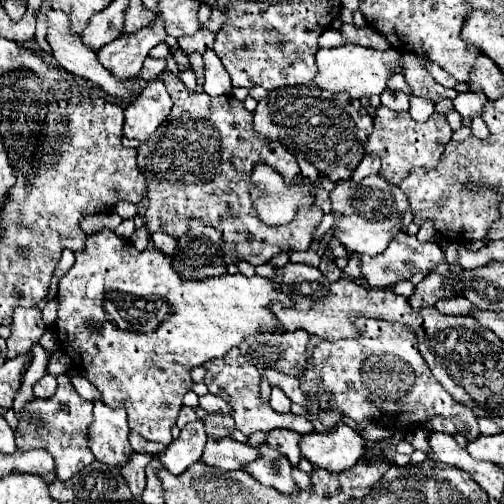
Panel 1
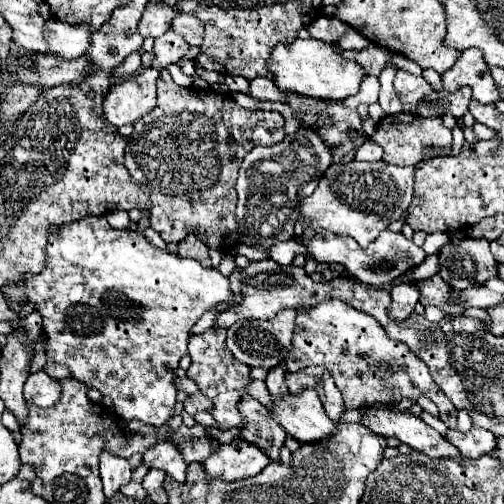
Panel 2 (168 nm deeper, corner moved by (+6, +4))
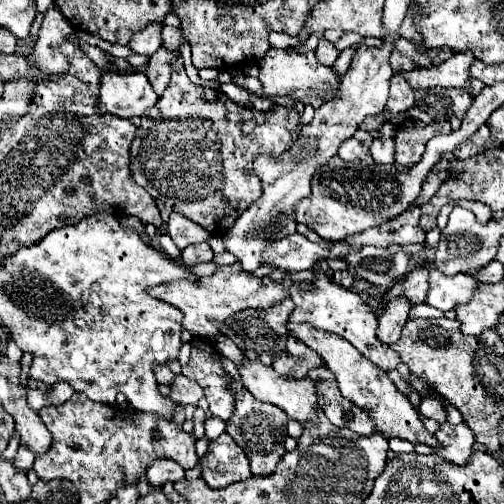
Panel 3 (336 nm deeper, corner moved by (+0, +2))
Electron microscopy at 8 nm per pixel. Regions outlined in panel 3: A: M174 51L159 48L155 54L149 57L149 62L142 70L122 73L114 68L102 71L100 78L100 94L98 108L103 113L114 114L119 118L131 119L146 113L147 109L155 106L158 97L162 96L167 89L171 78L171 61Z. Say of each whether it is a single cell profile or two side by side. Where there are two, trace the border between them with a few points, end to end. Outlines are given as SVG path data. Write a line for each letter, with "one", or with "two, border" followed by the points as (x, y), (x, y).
A: two, border (142, 69), (147, 82), (158, 96)

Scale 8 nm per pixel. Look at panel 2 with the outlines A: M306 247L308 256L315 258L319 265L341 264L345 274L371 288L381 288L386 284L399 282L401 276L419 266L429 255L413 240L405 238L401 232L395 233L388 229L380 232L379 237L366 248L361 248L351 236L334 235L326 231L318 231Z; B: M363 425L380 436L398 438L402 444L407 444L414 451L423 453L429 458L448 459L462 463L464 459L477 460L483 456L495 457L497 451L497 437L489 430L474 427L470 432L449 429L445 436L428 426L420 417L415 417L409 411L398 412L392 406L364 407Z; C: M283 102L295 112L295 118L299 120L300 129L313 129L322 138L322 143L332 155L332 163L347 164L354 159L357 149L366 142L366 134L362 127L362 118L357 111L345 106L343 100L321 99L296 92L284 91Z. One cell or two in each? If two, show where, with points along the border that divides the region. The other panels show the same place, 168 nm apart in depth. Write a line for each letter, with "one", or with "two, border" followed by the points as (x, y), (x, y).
A: one
B: two, border (444, 437), (455, 447), (464, 458)
C: one

